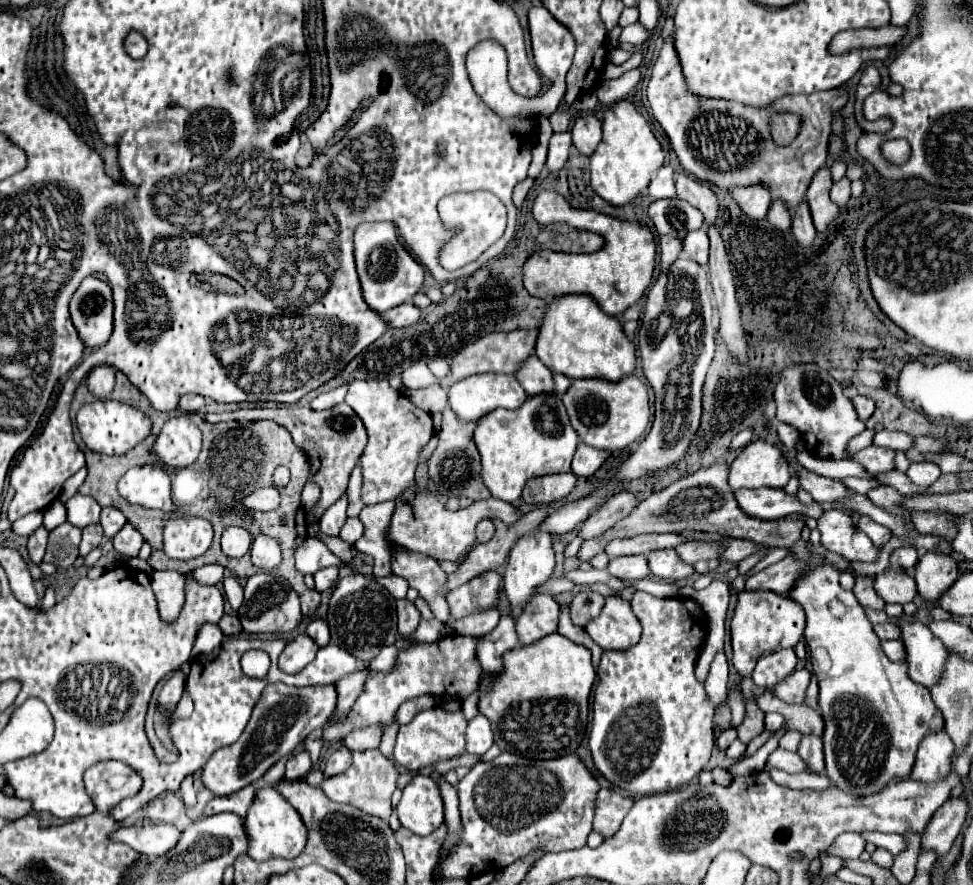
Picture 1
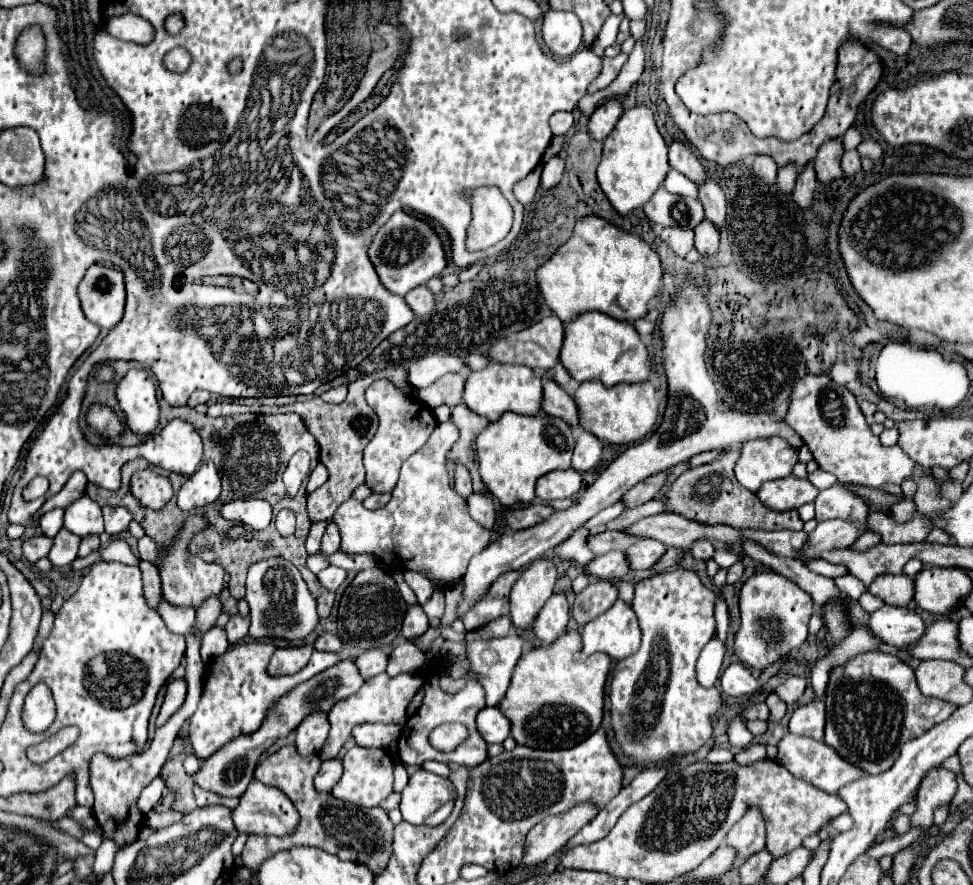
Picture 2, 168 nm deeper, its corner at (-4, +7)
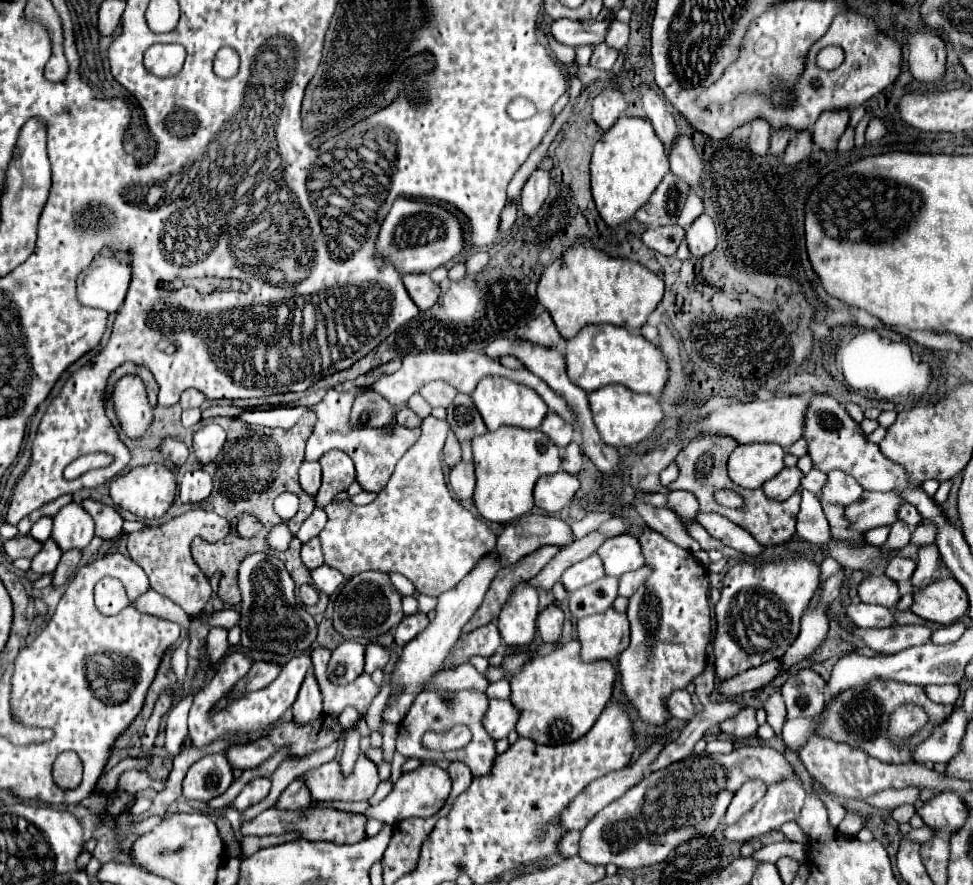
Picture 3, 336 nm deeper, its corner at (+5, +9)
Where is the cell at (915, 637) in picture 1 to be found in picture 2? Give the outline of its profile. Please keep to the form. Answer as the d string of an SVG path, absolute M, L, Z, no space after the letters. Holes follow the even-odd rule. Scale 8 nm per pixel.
M882 606L870 616L870 628L874 634L880 634L880 640L886 644L908 652L924 636L926 624L908 608Z

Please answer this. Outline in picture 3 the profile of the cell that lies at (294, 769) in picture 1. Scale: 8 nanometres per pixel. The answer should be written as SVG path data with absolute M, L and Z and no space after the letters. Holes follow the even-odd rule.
M311 668L311 672L307 672L307 676L305 676L305 680L301 684L299 696L297 696L295 704L293 704L293 718L299 724L307 724L309 720L319 718L319 714L323 714L321 690L319 690L319 684L317 684L313 668Z

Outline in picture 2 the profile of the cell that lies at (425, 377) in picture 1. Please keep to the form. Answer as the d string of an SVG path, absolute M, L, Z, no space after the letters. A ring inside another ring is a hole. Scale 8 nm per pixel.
M446 374L444 378L438 378L432 386L418 390L418 398L430 408L438 408L442 404L456 406L462 402L464 382L466 382L464 374Z

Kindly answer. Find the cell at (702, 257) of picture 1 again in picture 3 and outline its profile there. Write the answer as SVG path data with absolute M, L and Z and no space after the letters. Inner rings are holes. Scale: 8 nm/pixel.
M701 214L687 230L687 244L691 250L691 256L701 258L715 250L717 246L717 232L715 224L707 214Z

